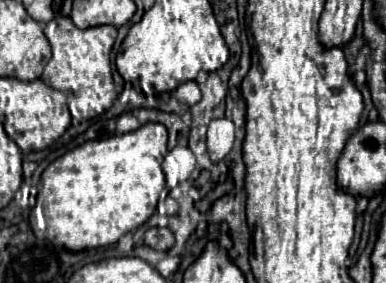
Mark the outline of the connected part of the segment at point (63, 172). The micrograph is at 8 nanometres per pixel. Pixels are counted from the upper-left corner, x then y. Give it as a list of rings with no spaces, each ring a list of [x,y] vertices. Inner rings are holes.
[[[145,123],[137,131],[121,137],[95,139],[79,145],[77,149],[55,159],[41,175],[37,186],[36,205],[29,216],[29,225],[39,241],[47,241],[54,247],[81,251],[101,245],[117,243],[125,233],[145,223],[155,207],[159,193],[165,187],[165,175],[161,163],[167,149],[168,132],[161,123]]]

